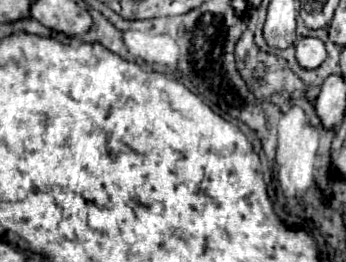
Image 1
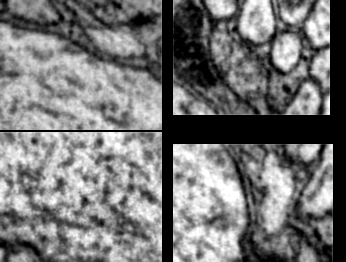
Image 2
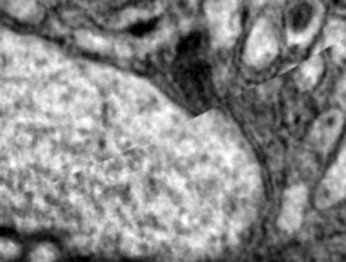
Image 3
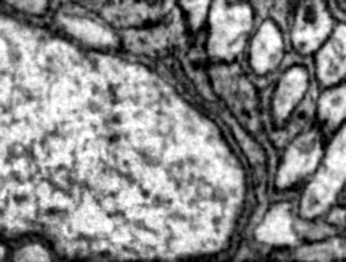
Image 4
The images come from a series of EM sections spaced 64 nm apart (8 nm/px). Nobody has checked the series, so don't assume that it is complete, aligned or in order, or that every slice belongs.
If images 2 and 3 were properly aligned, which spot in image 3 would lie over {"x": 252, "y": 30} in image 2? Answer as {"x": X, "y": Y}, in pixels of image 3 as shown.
{"x": 259, "y": 51}

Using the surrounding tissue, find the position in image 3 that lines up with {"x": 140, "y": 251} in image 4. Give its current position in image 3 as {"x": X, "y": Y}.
{"x": 150, "y": 246}

